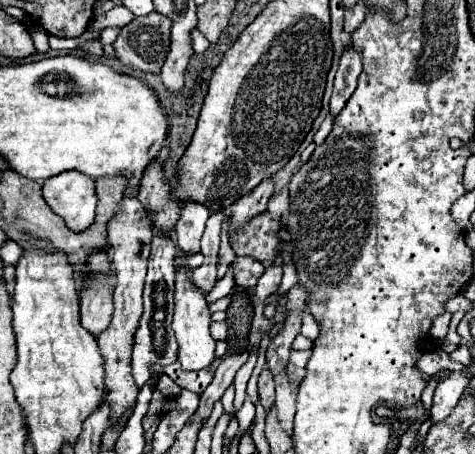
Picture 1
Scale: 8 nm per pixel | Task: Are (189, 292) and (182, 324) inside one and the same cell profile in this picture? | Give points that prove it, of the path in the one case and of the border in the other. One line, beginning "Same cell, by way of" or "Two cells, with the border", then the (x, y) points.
Same cell, by way of (182, 309)

